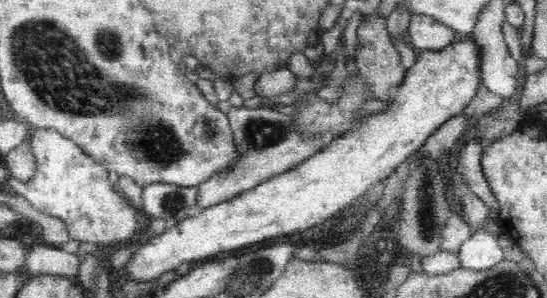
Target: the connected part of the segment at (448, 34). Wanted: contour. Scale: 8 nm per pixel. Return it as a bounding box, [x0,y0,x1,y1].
[408,16,457,51]

